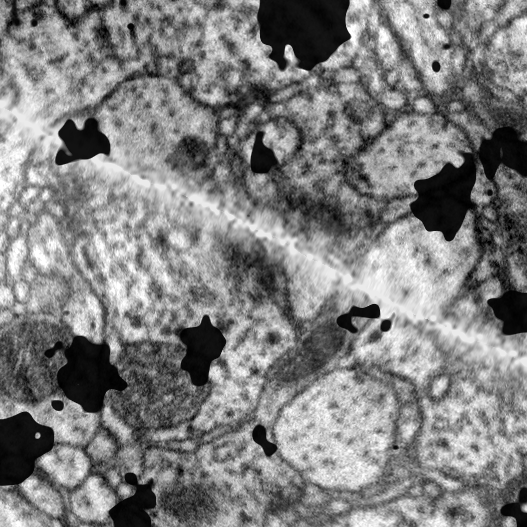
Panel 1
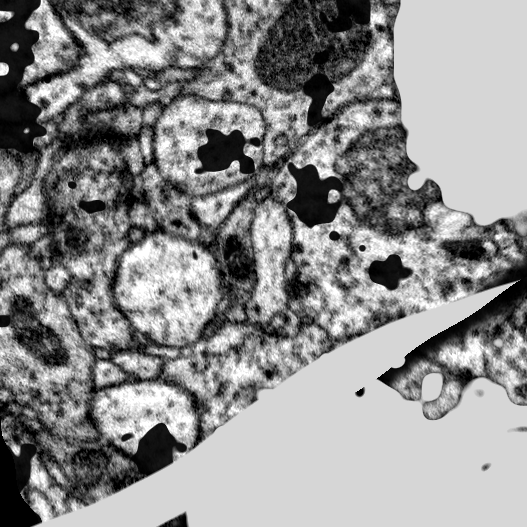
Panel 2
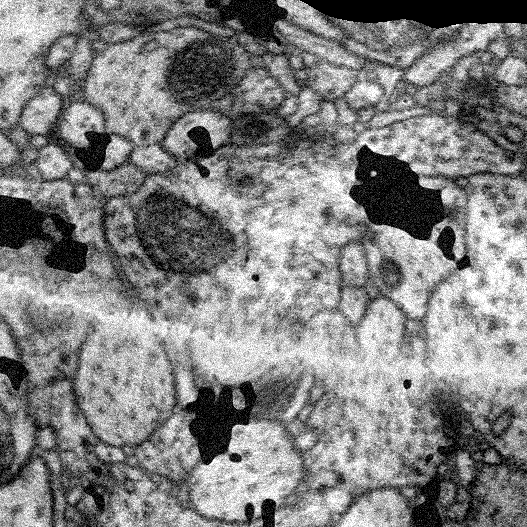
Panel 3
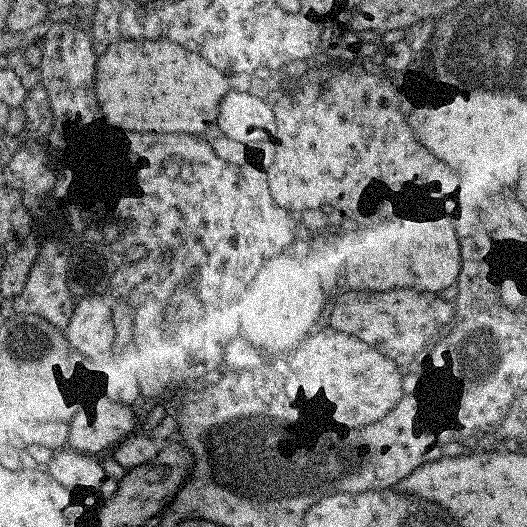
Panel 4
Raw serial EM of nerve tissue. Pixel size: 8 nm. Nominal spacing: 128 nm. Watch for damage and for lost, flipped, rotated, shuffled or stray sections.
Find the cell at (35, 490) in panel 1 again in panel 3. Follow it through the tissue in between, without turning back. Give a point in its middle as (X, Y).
(40, 113)

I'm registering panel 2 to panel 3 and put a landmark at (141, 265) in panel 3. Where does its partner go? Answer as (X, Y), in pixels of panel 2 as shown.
(332, 152)

